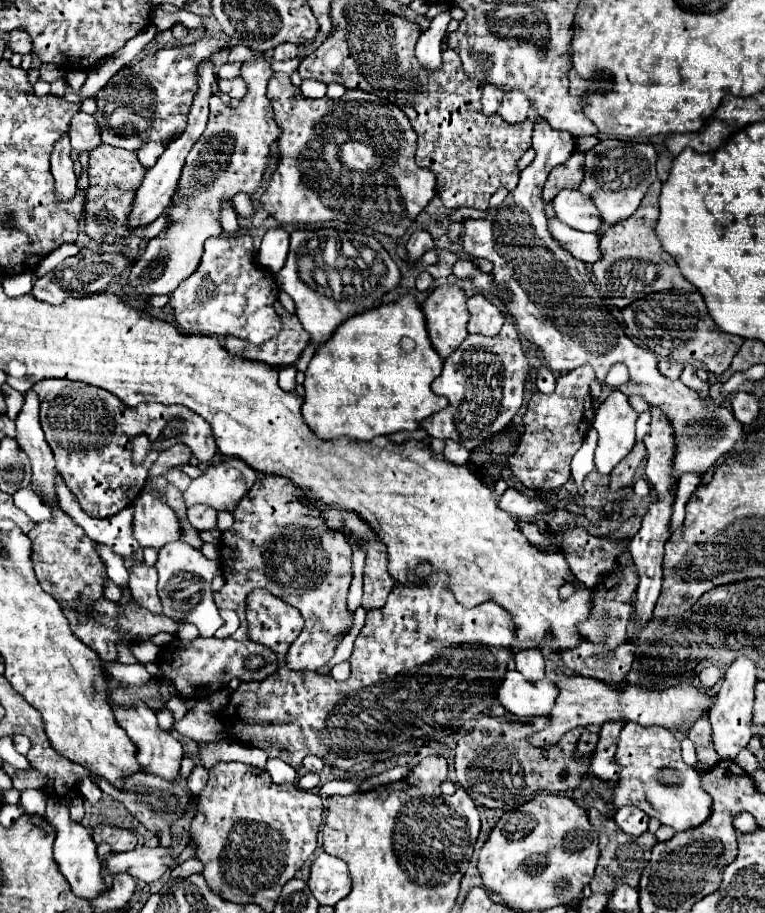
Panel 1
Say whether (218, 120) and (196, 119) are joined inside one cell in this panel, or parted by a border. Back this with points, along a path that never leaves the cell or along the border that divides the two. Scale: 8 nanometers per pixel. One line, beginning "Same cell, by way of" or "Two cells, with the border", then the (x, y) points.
Two cells, with the border (183, 172), (191, 148), (193, 148), (195, 142), (199, 140), (201, 134), (205, 131), (210, 114), (209, 100), (214, 95)

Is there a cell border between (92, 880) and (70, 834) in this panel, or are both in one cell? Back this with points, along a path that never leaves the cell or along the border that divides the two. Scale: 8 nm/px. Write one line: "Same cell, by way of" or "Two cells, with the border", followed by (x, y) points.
Same cell, by way of (83, 857)

